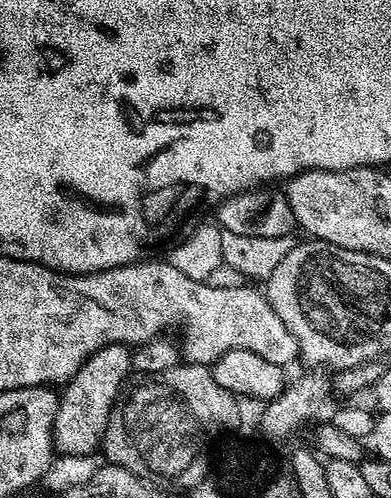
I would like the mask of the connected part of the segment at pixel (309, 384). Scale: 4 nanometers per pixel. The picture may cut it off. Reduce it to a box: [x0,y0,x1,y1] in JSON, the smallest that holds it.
[237,373,334,444]

